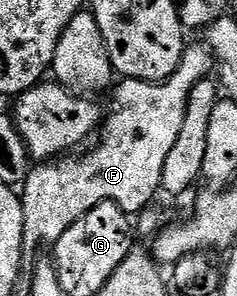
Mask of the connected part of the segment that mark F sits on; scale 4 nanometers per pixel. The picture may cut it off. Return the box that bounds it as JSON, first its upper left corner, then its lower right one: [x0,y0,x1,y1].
[20,45,214,251]

